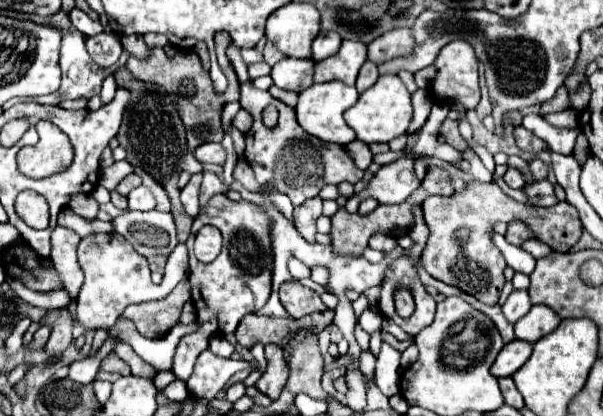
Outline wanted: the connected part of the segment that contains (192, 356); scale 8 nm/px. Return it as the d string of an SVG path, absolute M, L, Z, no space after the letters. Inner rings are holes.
M226 194L212 196L210 204L206 204L202 214L194 220L192 234L186 240L186 246L188 246L188 254L190 254L188 280L192 286L192 302L198 312L200 328L198 328L198 332L184 336L176 348L172 372L176 374L178 380L186 382L190 378L198 354L208 348L208 340L214 334L234 332L244 316L256 314L268 302L270 284L272 284L272 248L270 248L272 240L270 240L268 224L270 224L268 216L262 210L258 210L254 204L250 204L246 200L232 202L226 198ZM204 224L216 226L224 238L222 252L210 264L198 262L194 256L194 250L192 250L194 236L198 234L198 230Z

